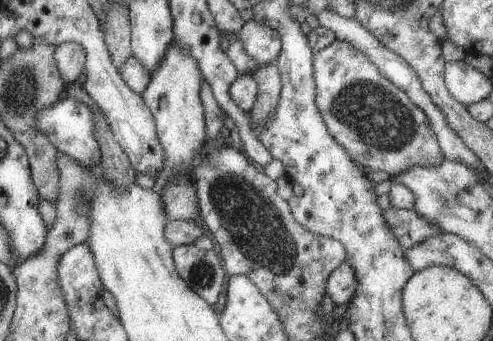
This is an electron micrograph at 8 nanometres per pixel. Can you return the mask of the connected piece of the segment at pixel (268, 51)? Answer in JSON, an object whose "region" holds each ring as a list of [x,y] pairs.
{"region":[[[249,20],[239,30],[241,43],[258,65],[264,66],[279,59],[282,41],[278,31],[265,22]]]}

